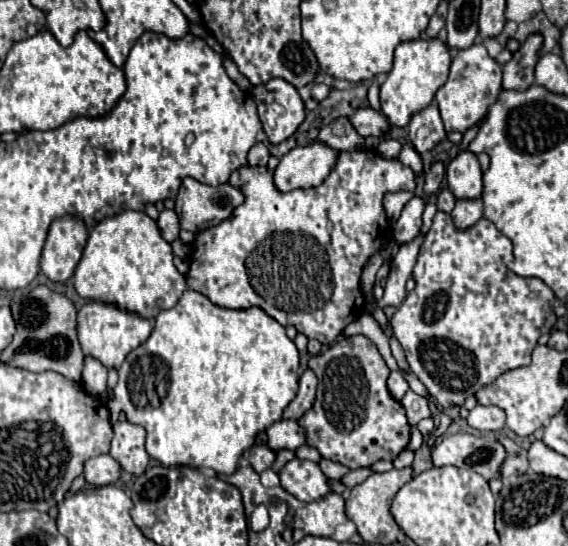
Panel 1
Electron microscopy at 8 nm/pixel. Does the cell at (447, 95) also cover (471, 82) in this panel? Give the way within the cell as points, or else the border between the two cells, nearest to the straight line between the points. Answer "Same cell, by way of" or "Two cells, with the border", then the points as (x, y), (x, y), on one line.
Same cell, by way of (460, 94)

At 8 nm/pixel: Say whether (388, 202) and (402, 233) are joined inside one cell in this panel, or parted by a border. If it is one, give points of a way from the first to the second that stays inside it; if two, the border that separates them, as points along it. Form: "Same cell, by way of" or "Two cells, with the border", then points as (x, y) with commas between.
Two cells, with the border (391, 223), (395, 222), (400, 217), (400, 214), (403, 212), (404, 206), (407, 205), (407, 203), (411, 201), (413, 197), (416, 197), (418, 194)

